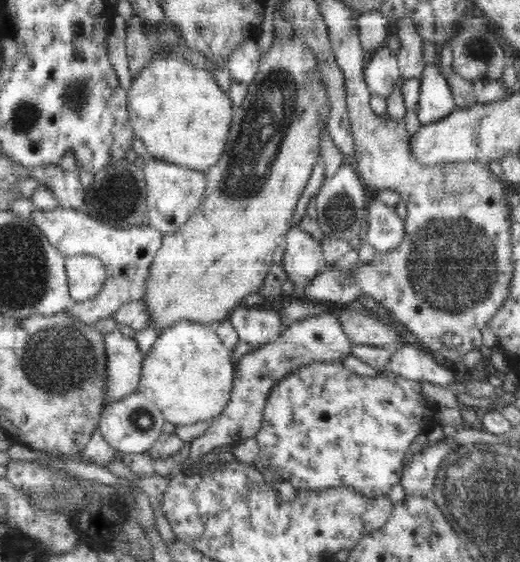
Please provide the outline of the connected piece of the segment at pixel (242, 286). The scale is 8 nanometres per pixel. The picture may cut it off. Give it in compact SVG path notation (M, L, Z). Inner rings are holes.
M294 34L287 41L278 41L274 39L268 52L264 52L260 57L260 66L256 78L252 80L252 84L248 84L248 92L244 100L239 106L234 106L232 110L232 122L229 130L229 137L225 146L224 154L215 165L212 165L205 171L206 190L200 206L195 214L186 221L178 231L167 234L163 237L161 247L155 254L154 262L150 268L148 278L146 278L146 292L144 292L144 301L146 307L150 311L150 324L157 328L157 336L169 326L175 325L181 320L192 321L196 323L210 323L216 325L228 318L234 308L241 305L241 300L248 294L258 292L260 286L263 285L269 268L274 260L275 248L279 241L285 238L285 234L291 229L290 222L294 216L296 204L300 200L300 195L304 192L308 178L312 174L312 168L317 164L320 156L320 134L322 128L326 126L328 118L330 118L330 101L328 101L328 89L321 80L321 70L319 70L319 62L314 55L314 51L306 45L306 41L302 37ZM182 234L196 234L196 242L184 242Z

